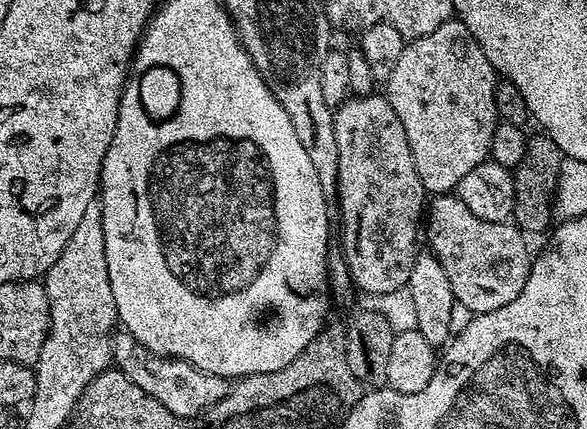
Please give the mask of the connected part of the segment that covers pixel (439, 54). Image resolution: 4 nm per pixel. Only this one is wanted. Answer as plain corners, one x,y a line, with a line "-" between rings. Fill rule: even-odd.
459,18
447,20
442,26
438,26
438,30
405,43
402,55
398,58
398,63
395,64
394,71
386,81
386,88
388,88
386,89
386,95
390,106
394,106
394,114
398,114
398,122
402,122
402,130
406,130
406,142
410,142
410,154
414,154
414,170
418,170
418,178
422,182
425,193
455,193
458,182
462,182
462,178
466,178
466,174
470,174
470,170
474,170
474,166
483,164
485,160
489,159
490,142
494,138
494,130
498,123
496,103
494,102
494,90
497,83
498,77
494,66
490,66
490,58
486,58
486,54
482,54
482,46
478,46
478,42
474,42
470,30
466,30
466,26

